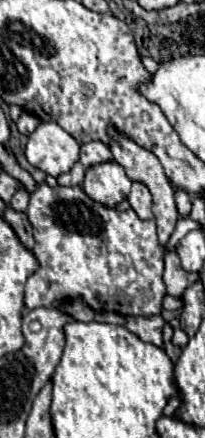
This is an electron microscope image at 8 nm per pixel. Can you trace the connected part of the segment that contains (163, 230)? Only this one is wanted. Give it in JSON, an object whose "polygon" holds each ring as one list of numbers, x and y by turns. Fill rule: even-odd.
{"polygon":[[109,126,107,132,111,136,109,150,113,152,113,158,125,168,125,172,127,172,127,176,131,180,143,182,151,190,151,196,153,196,153,216,155,216,155,222,157,222,157,234,159,234,159,242,165,246,167,240,169,240,169,236,175,230,175,222,177,222,179,214,177,214,177,206,175,206,175,198,173,198,173,186,171,186,169,178,165,176,165,170,163,170,159,158,153,152,145,150,143,146,139,146,137,142,133,142,129,136,125,136,115,126]]}

